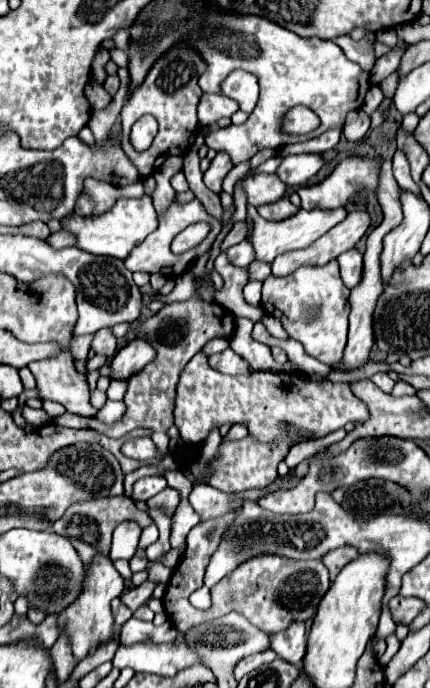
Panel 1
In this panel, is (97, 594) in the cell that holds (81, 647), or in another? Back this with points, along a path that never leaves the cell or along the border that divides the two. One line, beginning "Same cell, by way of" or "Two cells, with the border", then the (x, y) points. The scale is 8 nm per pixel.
Same cell, by way of (90, 621)

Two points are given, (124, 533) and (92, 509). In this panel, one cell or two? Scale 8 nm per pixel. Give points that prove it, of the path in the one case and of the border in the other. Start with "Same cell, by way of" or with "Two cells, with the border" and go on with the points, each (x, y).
Two cells, with the border (108, 557), (112, 535), (119, 524), (133, 521), (139, 524), (142, 529)

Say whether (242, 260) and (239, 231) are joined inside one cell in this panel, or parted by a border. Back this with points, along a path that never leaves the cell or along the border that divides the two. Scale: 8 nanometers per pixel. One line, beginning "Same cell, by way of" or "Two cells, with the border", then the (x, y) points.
Two cells, with the border (227, 253), (228, 249), (231, 248), (231, 246), (235, 246), (235, 244), (240, 244), (243, 240), (247, 239)

